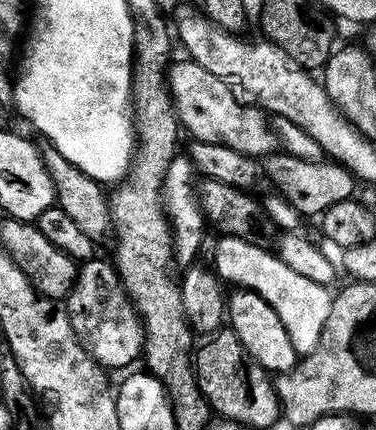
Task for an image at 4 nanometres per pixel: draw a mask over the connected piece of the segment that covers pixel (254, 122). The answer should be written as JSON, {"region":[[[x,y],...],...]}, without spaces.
{"region":[[[183,58],[180,64],[175,62],[170,65],[169,95],[179,124],[186,131],[188,128],[194,139],[223,144],[252,158],[268,155],[274,149],[275,138],[262,111],[255,106],[243,110],[238,100],[240,97],[233,91],[232,85],[217,78],[217,74],[209,74],[209,70],[205,70],[194,60]]]}

